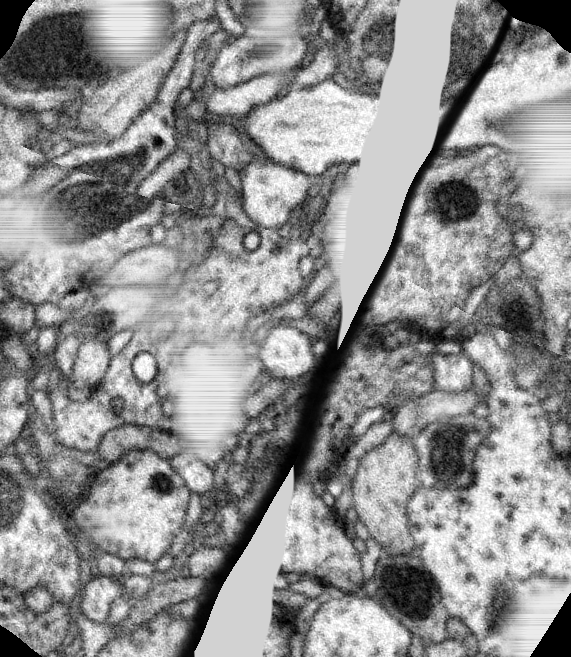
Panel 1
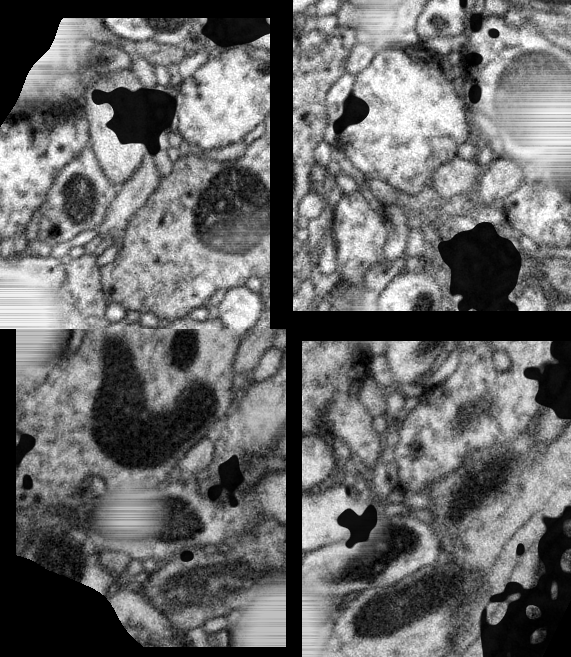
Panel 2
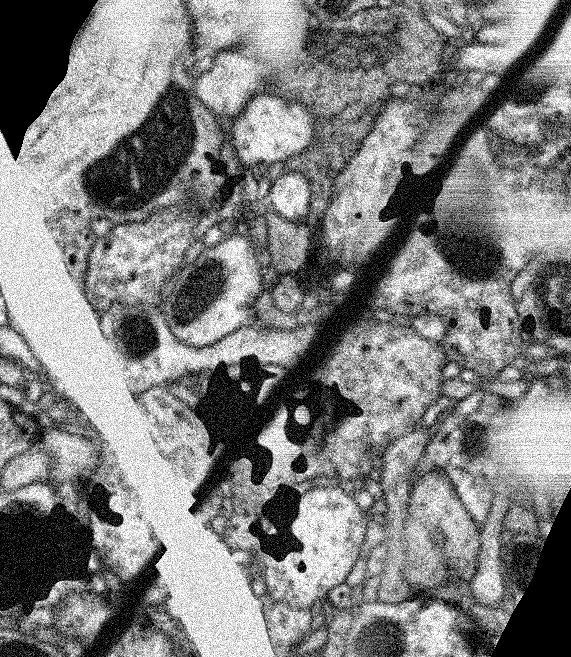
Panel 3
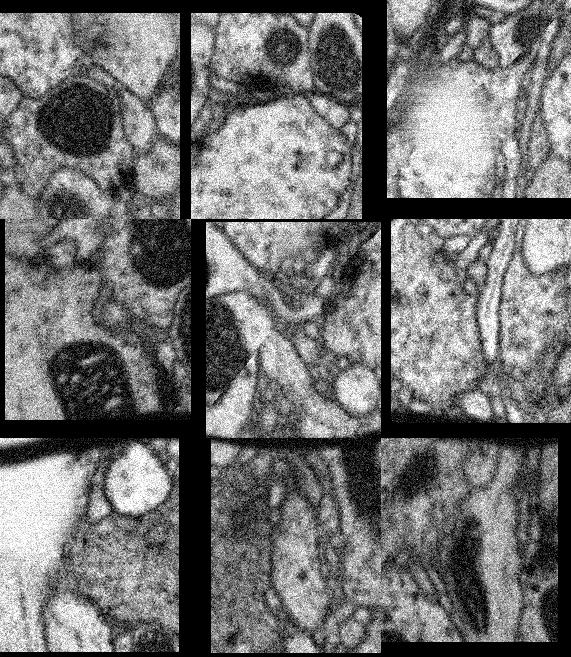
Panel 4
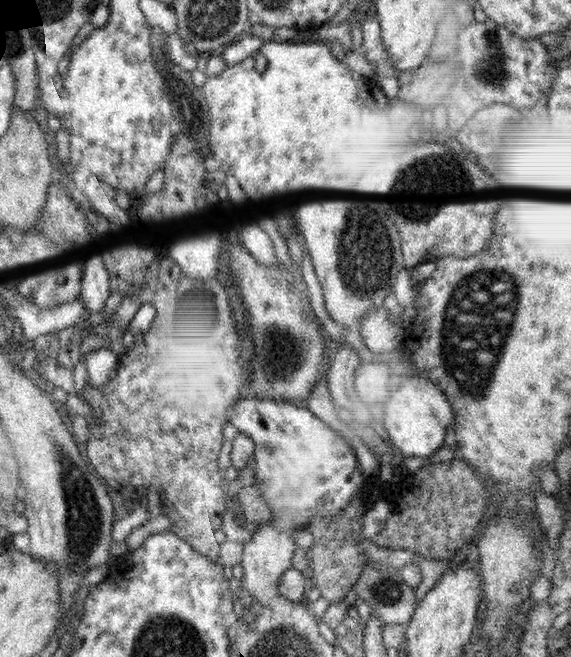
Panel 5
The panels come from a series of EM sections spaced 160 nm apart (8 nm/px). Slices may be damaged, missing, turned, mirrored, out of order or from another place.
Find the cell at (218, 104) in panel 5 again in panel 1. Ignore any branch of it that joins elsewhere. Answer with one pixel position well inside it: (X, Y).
(133, 509)

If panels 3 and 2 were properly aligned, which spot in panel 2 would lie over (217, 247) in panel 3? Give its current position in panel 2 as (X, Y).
(405, 394)

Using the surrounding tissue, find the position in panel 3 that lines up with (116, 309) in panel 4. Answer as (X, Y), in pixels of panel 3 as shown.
(122, 263)

